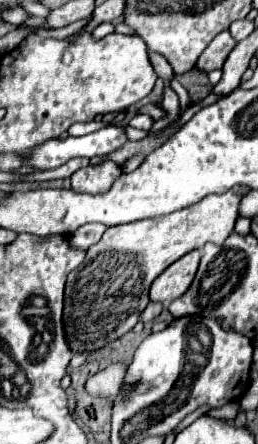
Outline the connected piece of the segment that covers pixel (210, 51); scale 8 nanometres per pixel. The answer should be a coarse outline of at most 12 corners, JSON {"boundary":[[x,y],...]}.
{"boundary":[[221,32],[203,50],[195,68],[211,72],[223,68],[235,40]]}

